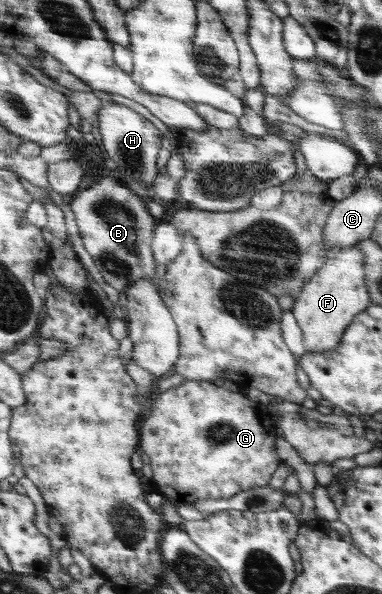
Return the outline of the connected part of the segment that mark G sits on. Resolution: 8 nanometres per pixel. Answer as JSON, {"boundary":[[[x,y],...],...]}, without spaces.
{"boundary":[[[187,381],[174,388],[159,394],[154,400],[151,408],[151,414],[147,415],[147,419],[143,422],[142,428],[142,450],[148,455],[153,469],[153,477],[150,484],[154,490],[160,492],[165,500],[173,504],[191,504],[197,500],[230,498],[231,496],[239,495],[239,493],[247,491],[252,487],[266,486],[269,484],[273,474],[280,464],[279,455],[276,450],[276,436],[273,431],[273,421],[268,411],[268,404],[261,397],[254,397],[251,400],[245,398],[245,394],[235,394],[223,387],[218,387],[212,381]]]}

